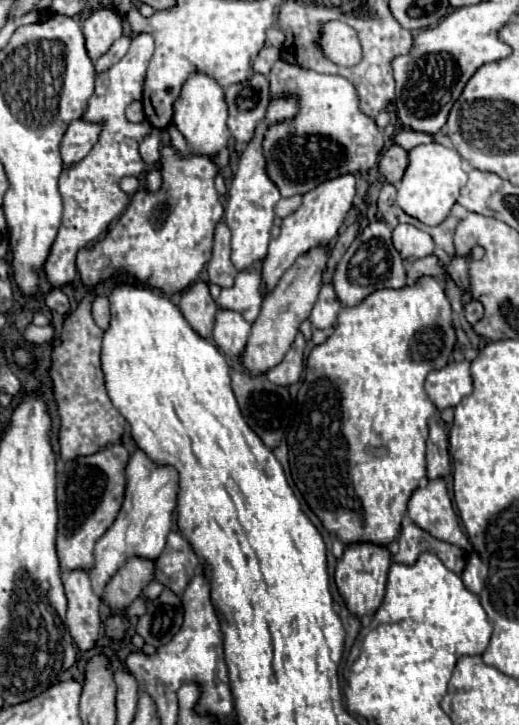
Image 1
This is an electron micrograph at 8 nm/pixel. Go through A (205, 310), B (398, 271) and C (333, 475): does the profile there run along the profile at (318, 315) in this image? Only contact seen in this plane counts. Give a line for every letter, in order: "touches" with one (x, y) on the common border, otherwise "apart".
A: apart
B: touches (336, 295)
C: touches (336, 318)

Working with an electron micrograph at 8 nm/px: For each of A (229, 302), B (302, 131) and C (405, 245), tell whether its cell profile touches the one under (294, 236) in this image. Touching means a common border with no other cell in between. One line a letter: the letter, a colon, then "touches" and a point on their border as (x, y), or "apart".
A: touches (261, 279)
B: touches (327, 180)
C: apart

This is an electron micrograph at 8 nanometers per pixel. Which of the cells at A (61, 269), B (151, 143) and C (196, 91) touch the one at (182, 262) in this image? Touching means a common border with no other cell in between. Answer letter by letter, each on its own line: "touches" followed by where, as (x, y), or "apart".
A: touches (98, 239)
B: touches (160, 154)
C: touches (203, 155)

